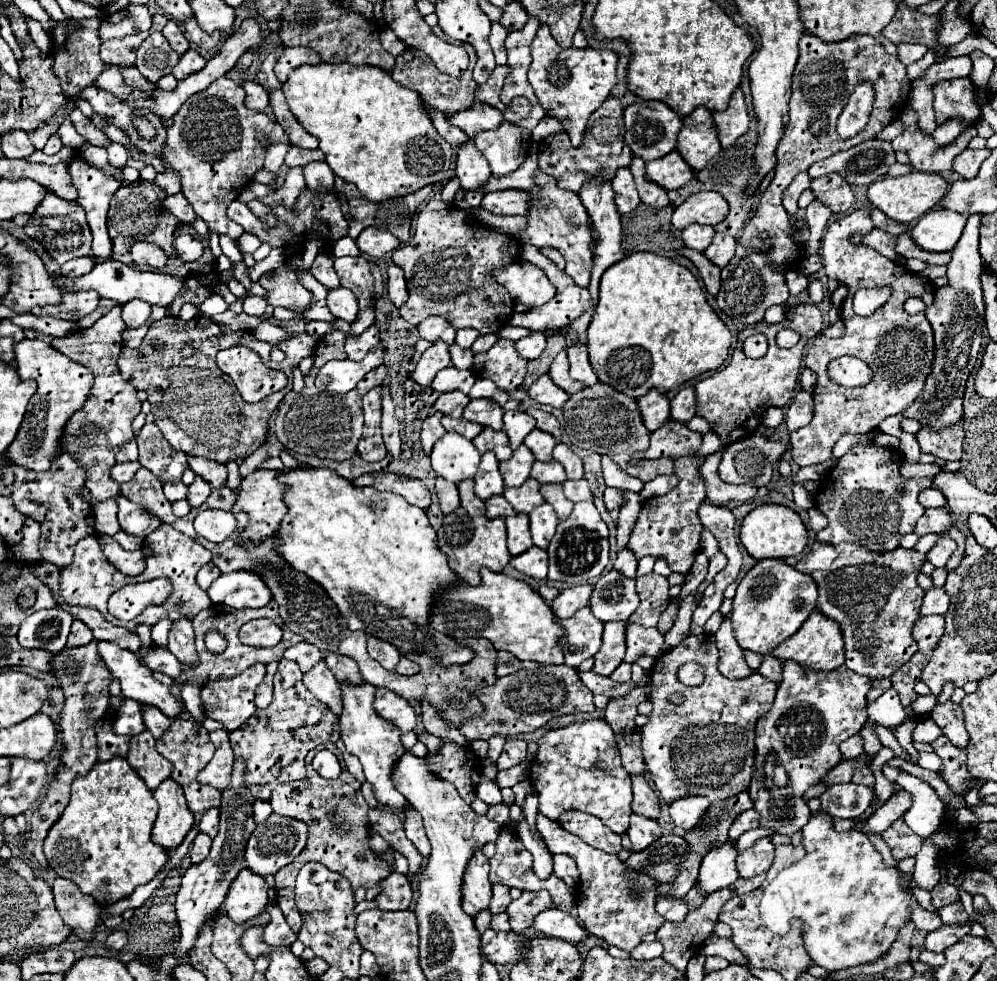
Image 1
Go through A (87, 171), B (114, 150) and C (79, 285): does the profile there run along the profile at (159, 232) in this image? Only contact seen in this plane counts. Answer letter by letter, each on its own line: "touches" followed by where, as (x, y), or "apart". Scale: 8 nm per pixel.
A: touches (106, 223)
B: apart
C: touches (122, 262)

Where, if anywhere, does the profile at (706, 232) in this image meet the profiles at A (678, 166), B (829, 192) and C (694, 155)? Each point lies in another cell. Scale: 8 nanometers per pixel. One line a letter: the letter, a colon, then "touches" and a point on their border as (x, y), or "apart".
A: apart
B: apart
C: apart

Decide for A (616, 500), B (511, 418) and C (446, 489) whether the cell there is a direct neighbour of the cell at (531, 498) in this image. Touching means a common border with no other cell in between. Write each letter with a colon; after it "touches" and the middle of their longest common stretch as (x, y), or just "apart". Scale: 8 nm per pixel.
A: apart
B: apart
C: apart

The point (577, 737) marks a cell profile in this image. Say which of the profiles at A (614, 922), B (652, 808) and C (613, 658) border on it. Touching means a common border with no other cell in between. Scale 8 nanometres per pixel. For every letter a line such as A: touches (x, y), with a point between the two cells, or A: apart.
A: touches (547, 817)
B: touches (632, 793)
C: apart

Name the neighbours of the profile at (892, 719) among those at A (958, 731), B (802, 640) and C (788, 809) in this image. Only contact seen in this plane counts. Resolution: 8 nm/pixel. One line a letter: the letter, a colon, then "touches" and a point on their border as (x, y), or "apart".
A: apart
B: apart
C: touches (867, 711)

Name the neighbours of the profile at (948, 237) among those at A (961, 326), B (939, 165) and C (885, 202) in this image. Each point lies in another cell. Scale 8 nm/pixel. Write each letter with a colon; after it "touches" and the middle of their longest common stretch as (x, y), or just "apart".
A: touches (960, 234)
B: apart
C: touches (924, 213)

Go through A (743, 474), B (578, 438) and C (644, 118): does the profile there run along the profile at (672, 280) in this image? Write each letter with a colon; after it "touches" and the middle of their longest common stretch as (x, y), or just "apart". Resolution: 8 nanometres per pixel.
A: apart
B: touches (617, 390)
C: apart

